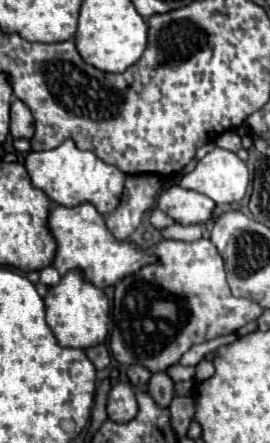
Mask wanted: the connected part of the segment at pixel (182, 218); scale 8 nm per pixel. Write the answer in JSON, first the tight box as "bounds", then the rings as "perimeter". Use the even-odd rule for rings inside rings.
{"bounds":[158,185,216,225],"perimeter":[[[172,185],[168,191],[160,193],[158,209],[180,225],[206,225],[214,219],[216,203],[202,193]]]}

